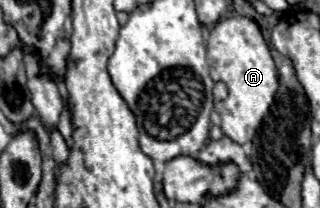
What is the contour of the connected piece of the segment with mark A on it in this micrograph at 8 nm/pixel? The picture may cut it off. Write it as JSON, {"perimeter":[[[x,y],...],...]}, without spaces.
{"perimeter":[[[236,16],[218,22],[208,40],[208,64],[212,80],[222,80],[228,86],[228,98],[216,104],[222,132],[238,144],[246,144],[256,134],[262,118],[269,112],[278,90],[276,66],[266,40],[254,20]]]}

